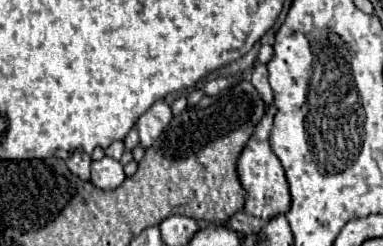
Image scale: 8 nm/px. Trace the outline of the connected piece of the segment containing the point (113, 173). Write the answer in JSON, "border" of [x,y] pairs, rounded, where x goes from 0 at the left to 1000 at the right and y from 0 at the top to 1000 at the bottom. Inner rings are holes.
{"border":[[[269,638],[238,663],[238,744],[258,768],[300,768],[326,736],[326,703],[311,654],[290,638]]]}

